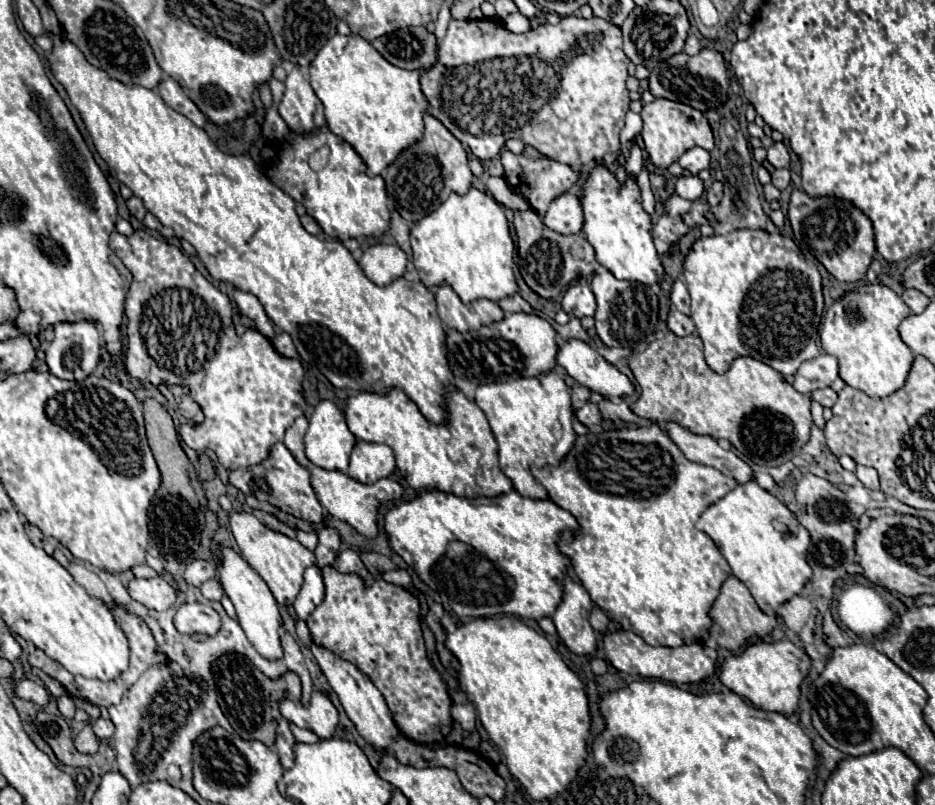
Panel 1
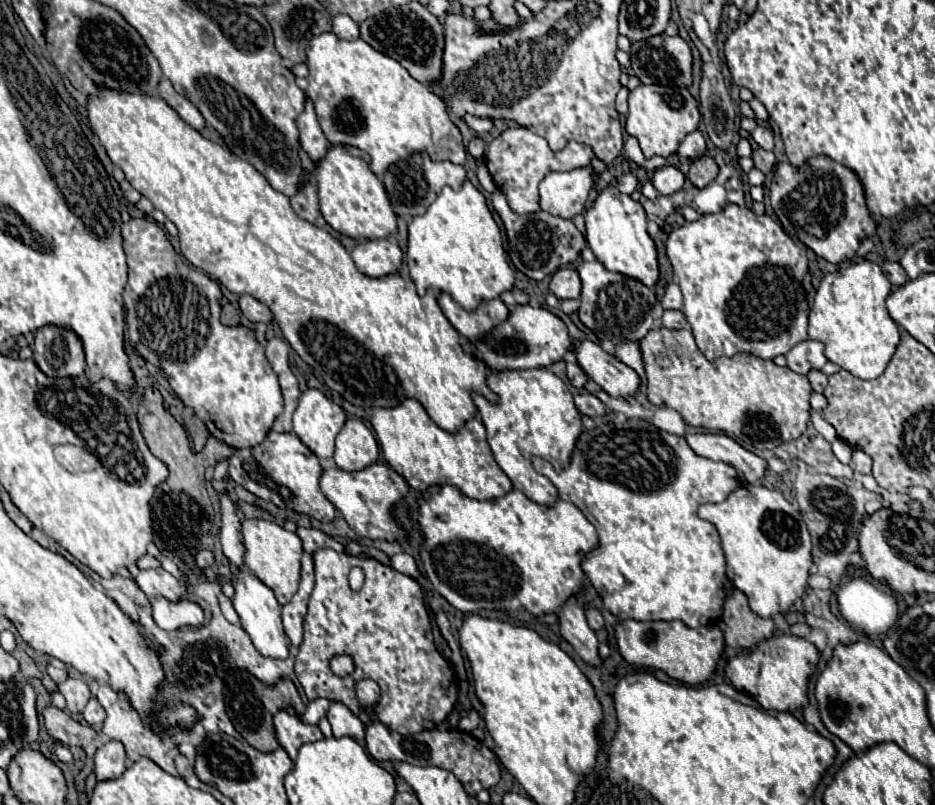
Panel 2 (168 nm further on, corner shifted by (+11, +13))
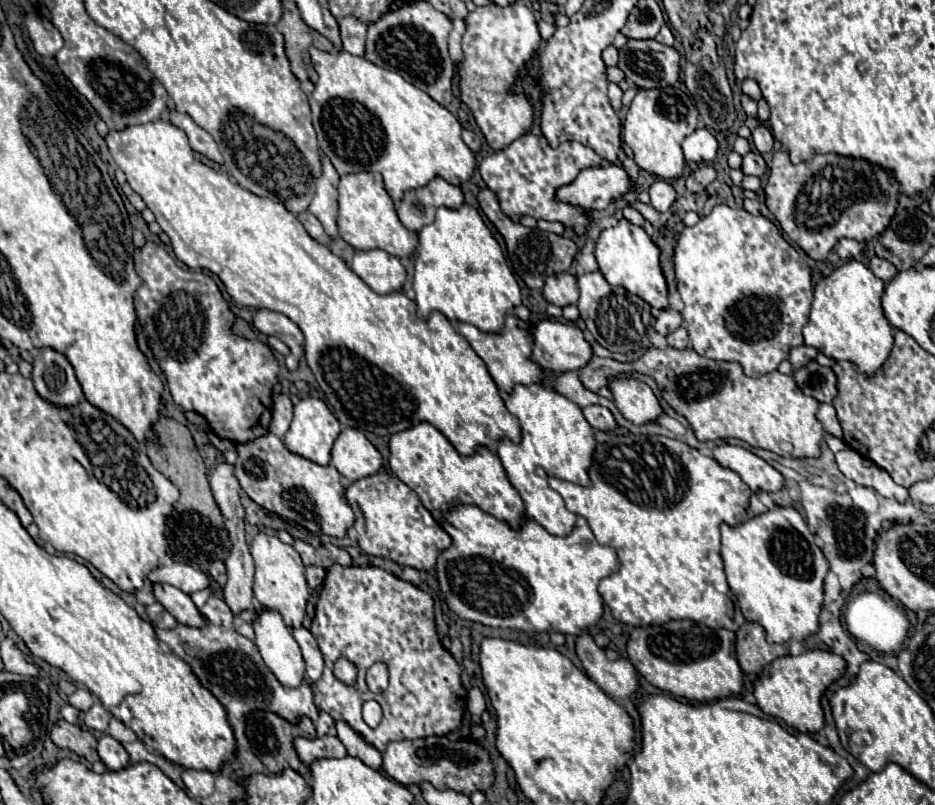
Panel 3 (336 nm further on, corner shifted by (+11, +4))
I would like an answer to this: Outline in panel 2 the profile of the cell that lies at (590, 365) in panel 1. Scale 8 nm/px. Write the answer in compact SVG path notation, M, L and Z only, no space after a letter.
M579 341L575 343L577 361L583 367L583 371L601 385L605 393L611 397L633 397L641 385L639 375L621 363L617 357L605 353L601 345L593 341Z

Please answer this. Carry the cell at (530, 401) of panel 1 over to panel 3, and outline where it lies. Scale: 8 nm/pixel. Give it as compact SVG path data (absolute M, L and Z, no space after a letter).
M517 384L505 398L505 406L513 416L517 416L521 426L519 444L511 440L497 442L497 456L503 462L507 478L523 498L525 514L529 518L537 520L547 532L555 536L567 536L573 530L577 516L563 506L563 498L549 488L547 478L541 478L537 474L537 468L543 468L549 476L563 478L579 486L589 486L587 470L595 448L593 428L587 424L577 404L541 384Z

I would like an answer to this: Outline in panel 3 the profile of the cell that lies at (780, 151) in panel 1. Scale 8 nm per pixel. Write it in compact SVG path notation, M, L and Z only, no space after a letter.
M757 126L757 128L753 130L753 144L755 144L755 148L757 148L761 154L771 152L771 150L773 150L773 136L771 136L769 128Z

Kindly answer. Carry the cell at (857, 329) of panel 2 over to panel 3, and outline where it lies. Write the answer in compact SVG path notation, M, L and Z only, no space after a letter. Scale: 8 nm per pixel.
M853 260L853 262L837 268L831 276L823 278L815 286L815 298L813 298L809 322L803 326L805 344L823 352L827 358L847 360L847 362L855 364L857 372L861 372L863 376L875 376L875 372L887 362L887 358L891 356L891 350L893 350L893 326L889 326L889 322L883 314L883 308L881 308L883 292L885 292L885 284L877 276L873 276L873 272L865 264Z

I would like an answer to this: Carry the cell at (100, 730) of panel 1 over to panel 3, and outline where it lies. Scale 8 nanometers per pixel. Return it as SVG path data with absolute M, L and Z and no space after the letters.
M93 704L89 708L89 712L83 714L83 722L87 728L91 730L97 730L97 732L107 732L109 728L109 718L111 714L101 706L101 704Z

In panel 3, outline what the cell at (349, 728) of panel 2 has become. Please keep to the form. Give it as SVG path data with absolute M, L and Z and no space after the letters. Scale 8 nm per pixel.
M337 722L335 728L337 728L337 738L343 742L349 756L357 756L359 760L369 764L371 768L381 768L381 754L375 746L371 746L361 734L357 734L345 722Z

